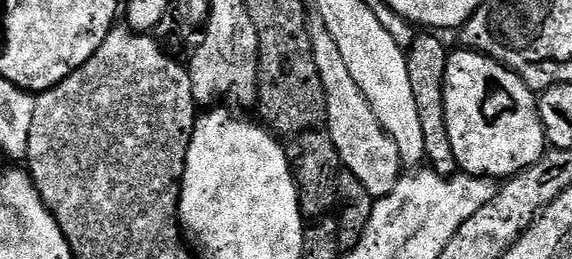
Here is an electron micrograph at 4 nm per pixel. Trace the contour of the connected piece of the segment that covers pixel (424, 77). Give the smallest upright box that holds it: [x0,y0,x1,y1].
[406,33,458,178]

